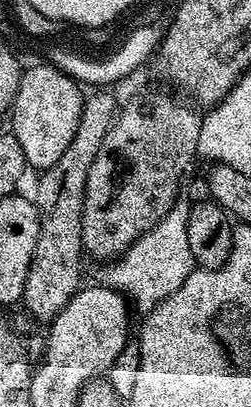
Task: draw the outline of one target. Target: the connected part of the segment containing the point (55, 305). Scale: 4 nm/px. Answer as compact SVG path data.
M91 90L84 95L81 122L77 122L77 134L73 134L73 142L69 142L65 154L61 154L53 166L38 173L39 181L33 191L33 199L39 211L37 250L33 250L33 262L29 266L29 278L25 278L21 301L22 307L27 307L28 314L35 320L54 320L81 287L79 263L85 260L81 238L83 191L89 166L93 166L93 158L97 158L97 150L101 150L101 142L105 142L105 134L117 116L117 104L115 108L115 96L111 92Z

